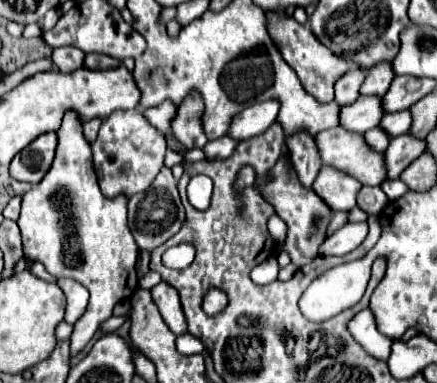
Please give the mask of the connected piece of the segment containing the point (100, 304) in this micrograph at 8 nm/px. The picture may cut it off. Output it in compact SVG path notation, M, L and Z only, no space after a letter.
M75 110L63 114L61 126L57 130L57 150L55 160L43 180L33 186L21 202L19 228L23 236L23 250L31 262L41 262L49 274L55 278L73 278L89 290L89 304L85 314L75 322L71 334L71 356L75 356L97 332L99 324L107 320L113 312L113 306L121 300L129 300L139 288L135 262L139 256L139 246L135 244L129 226L127 226L127 196L119 194L115 198L105 198L99 190L97 176L93 172L91 144L83 138L83 122Z

